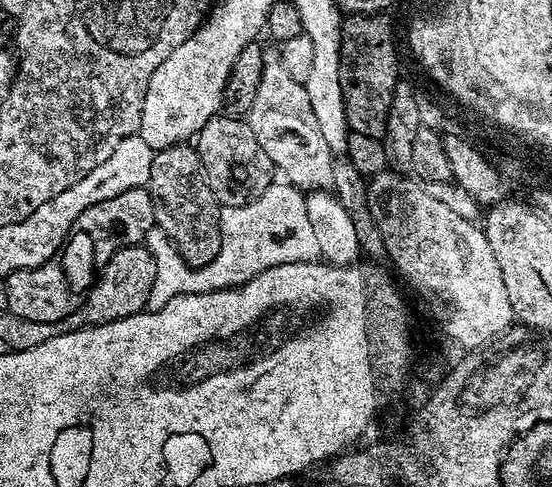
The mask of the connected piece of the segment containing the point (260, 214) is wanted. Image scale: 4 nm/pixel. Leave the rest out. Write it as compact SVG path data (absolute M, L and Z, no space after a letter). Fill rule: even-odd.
M275 181L270 184L260 197L251 199L243 207L222 207L220 217L220 253L208 261L203 267L191 267L178 255L178 251L166 236L161 226L148 232L144 240L144 246L148 253L152 253L152 261L156 261L156 281L152 281L149 287L150 296L146 302L146 310L159 311L168 305L177 295L199 295L209 291L226 291L229 287L240 287L252 277L264 273L264 269L272 269L276 265L285 263L312 263L320 256L320 245L312 230L312 224L308 222L308 209L306 208L306 195L298 188L290 186L285 181Z

